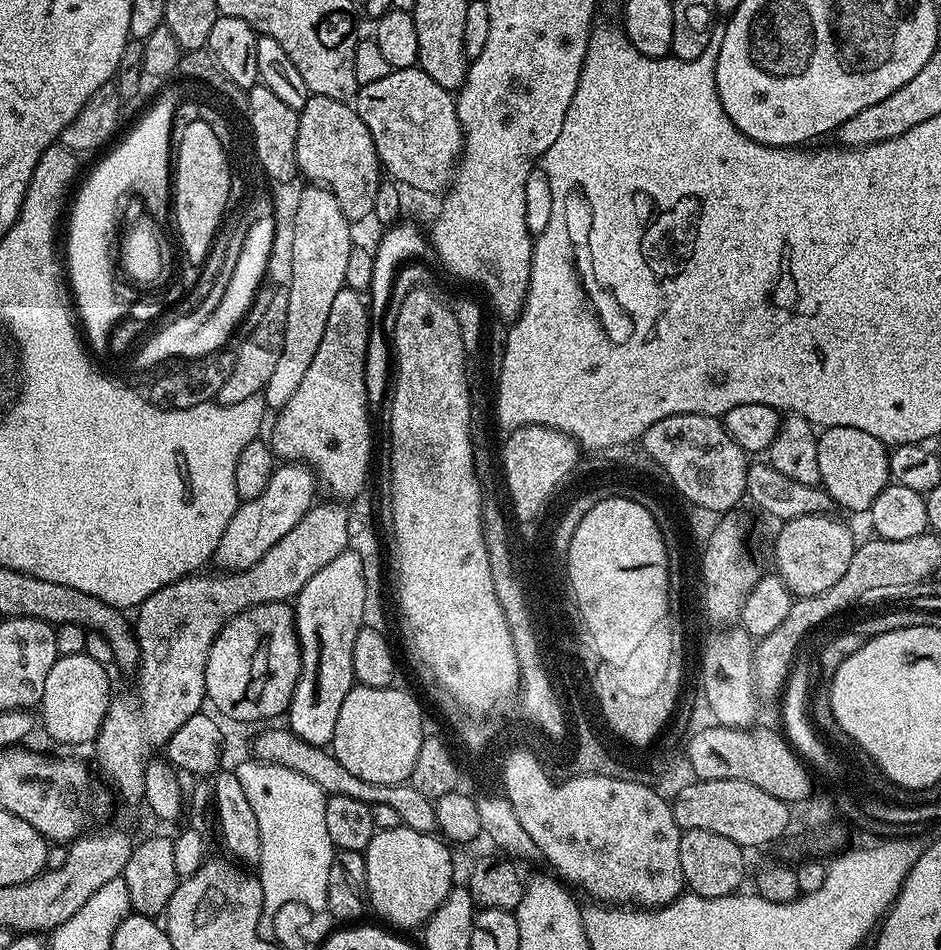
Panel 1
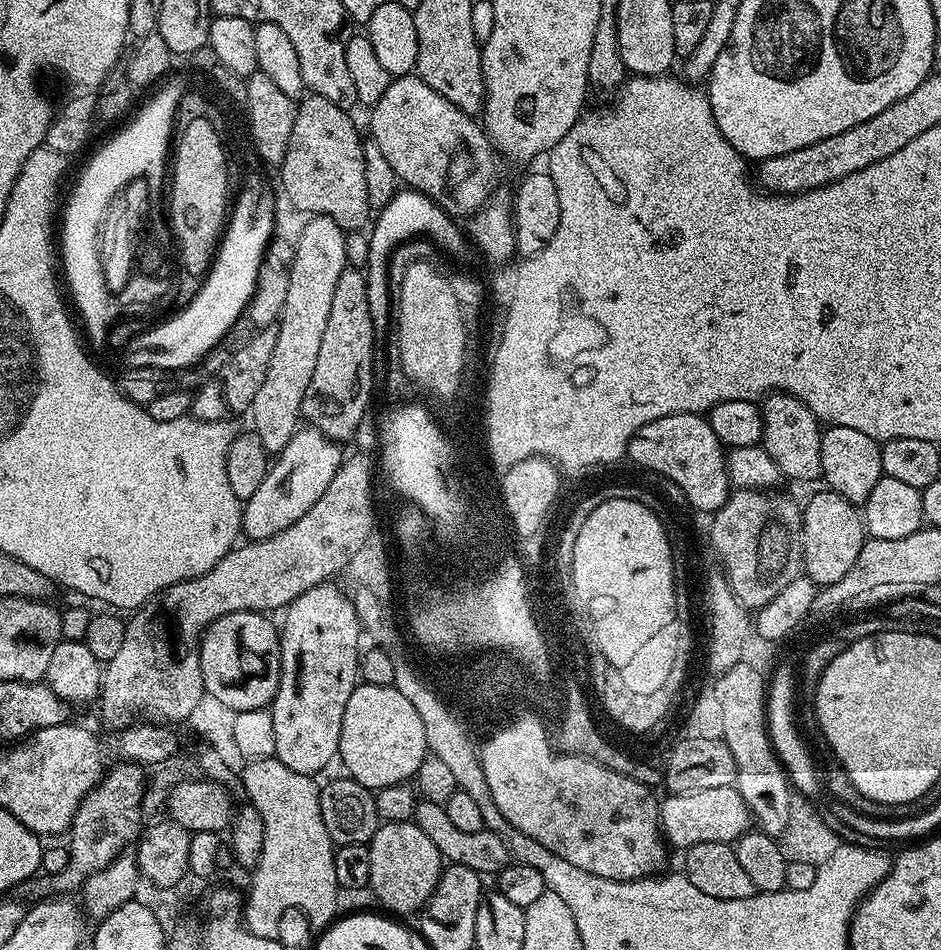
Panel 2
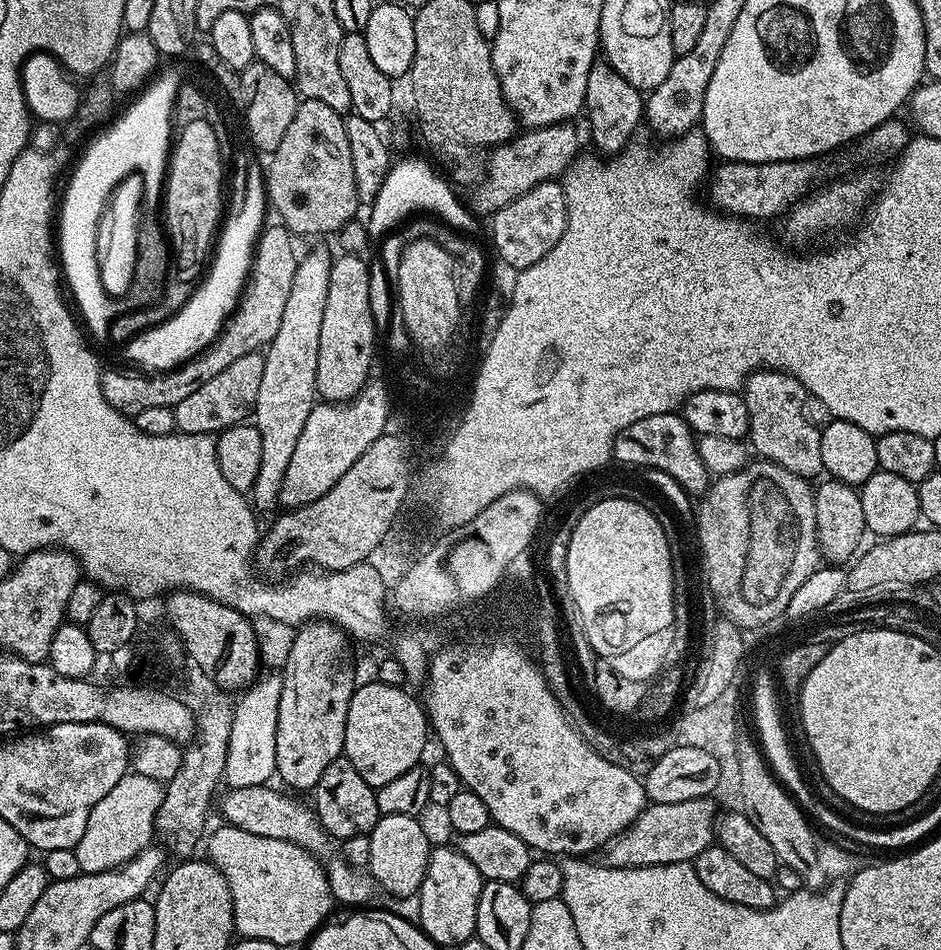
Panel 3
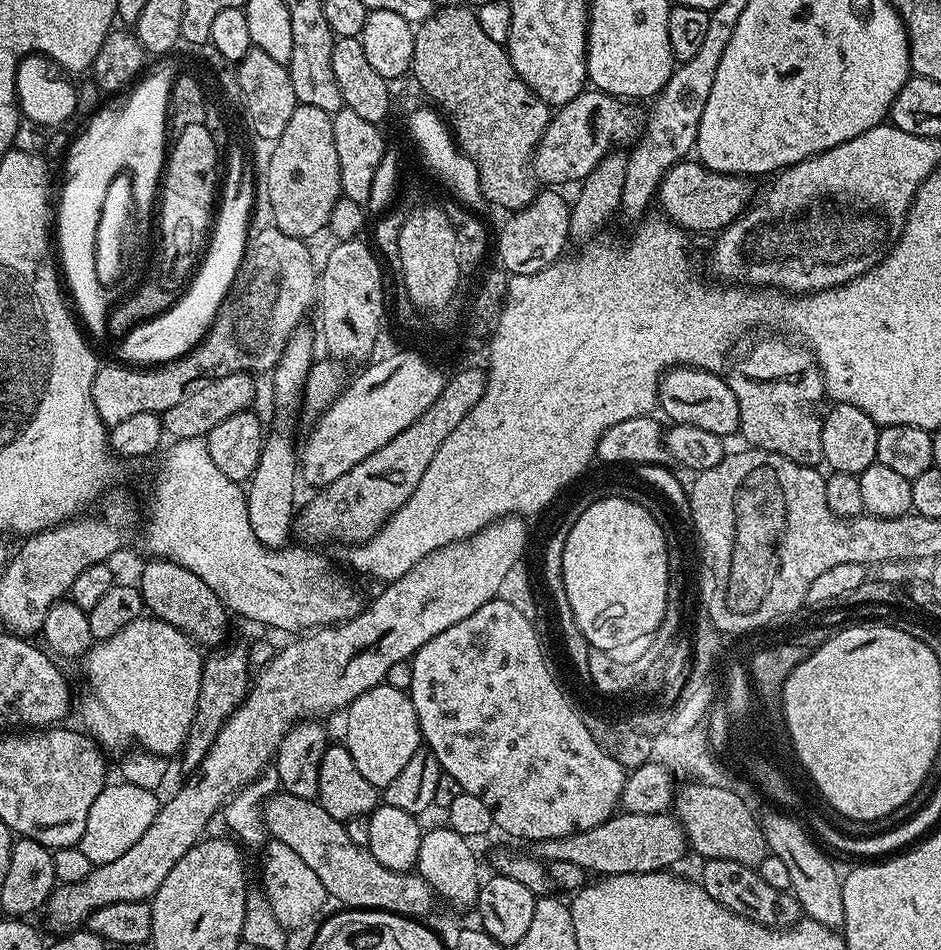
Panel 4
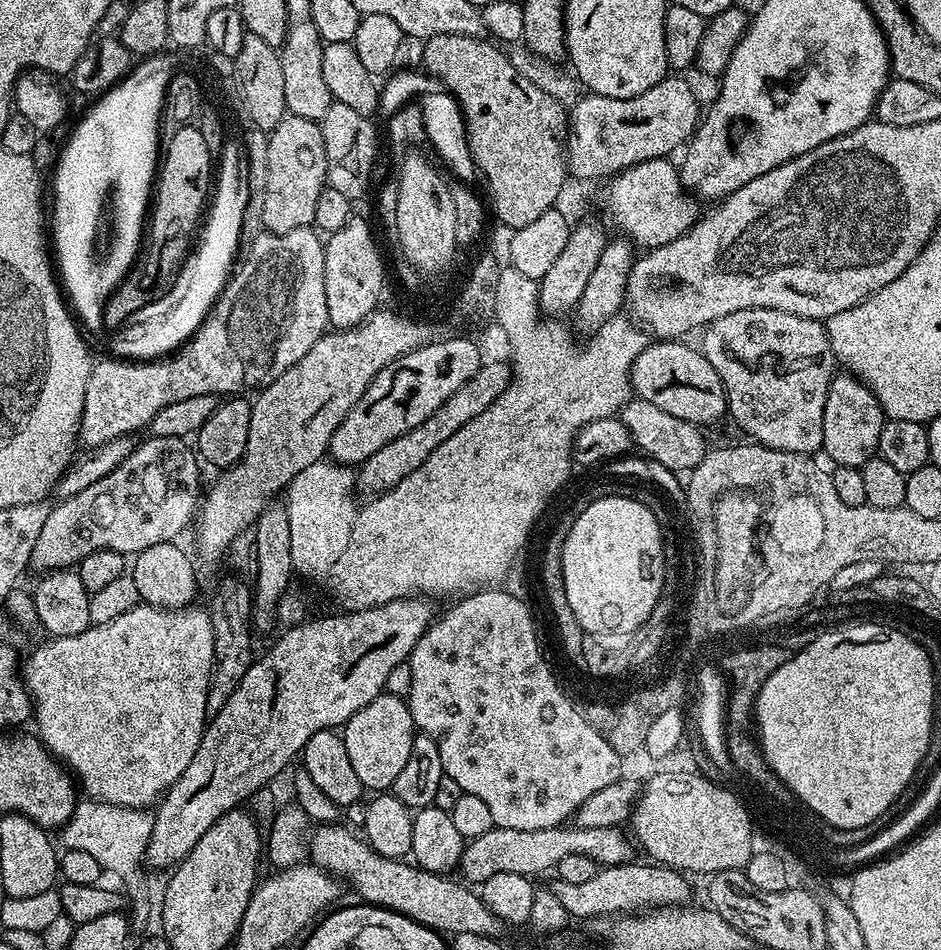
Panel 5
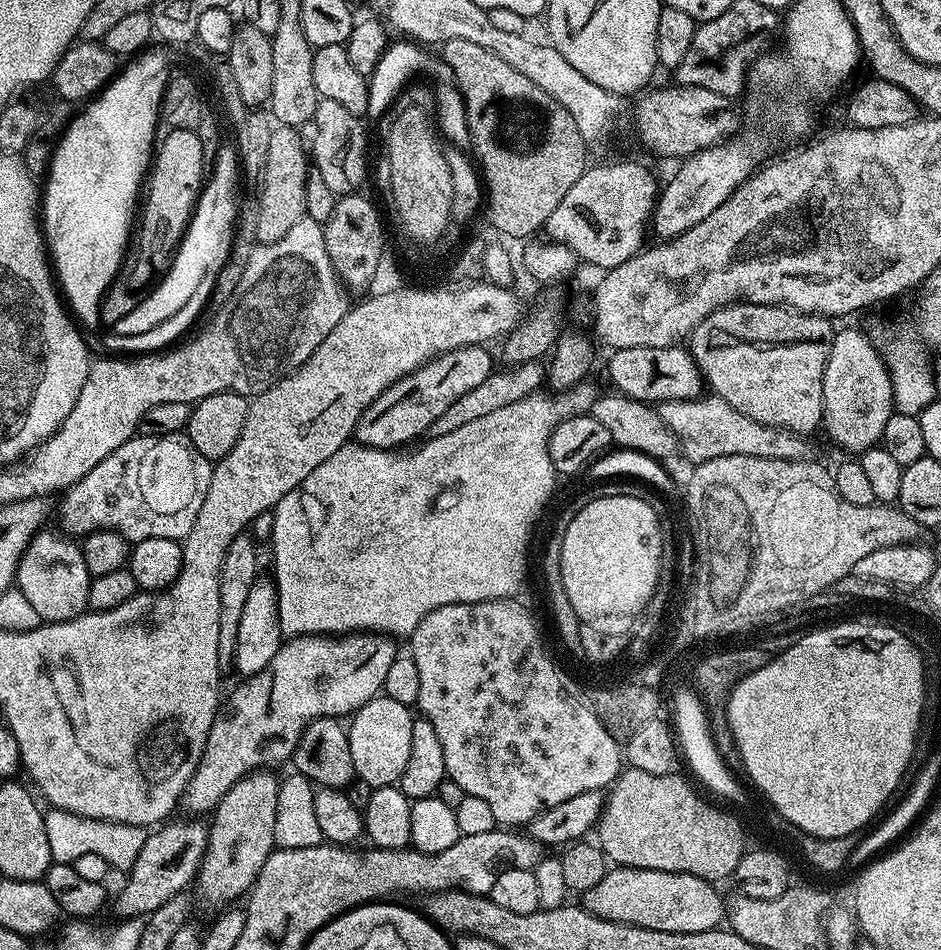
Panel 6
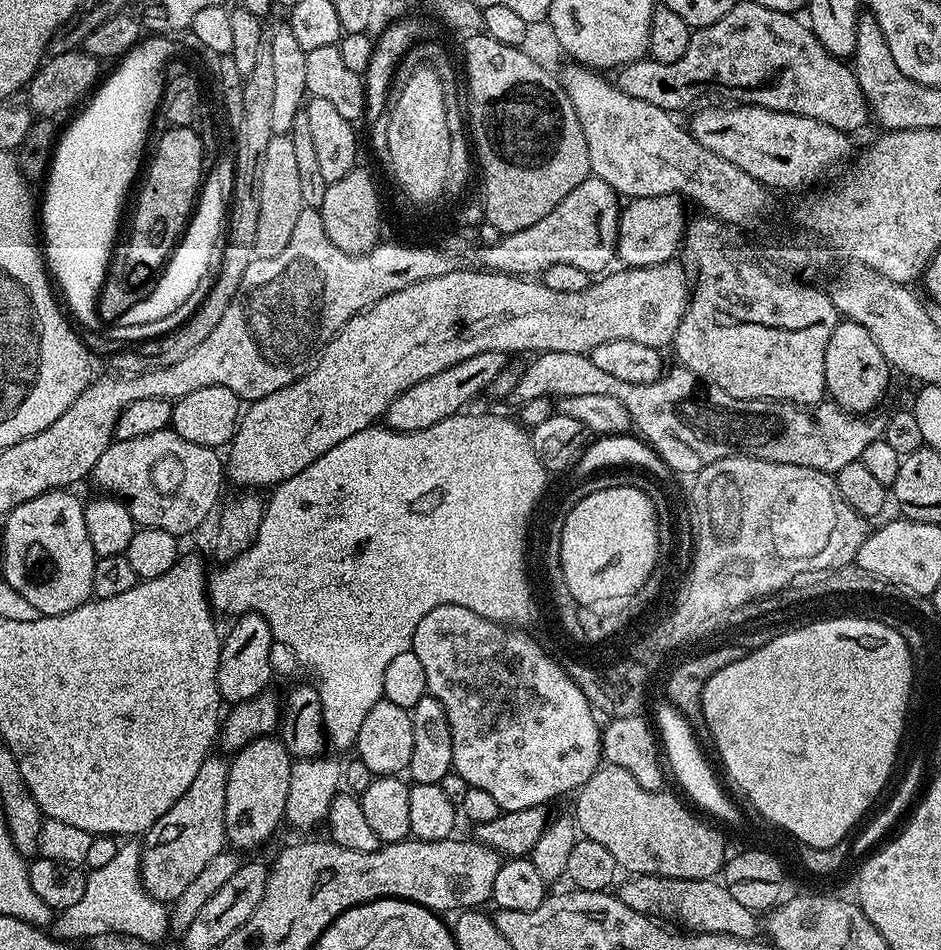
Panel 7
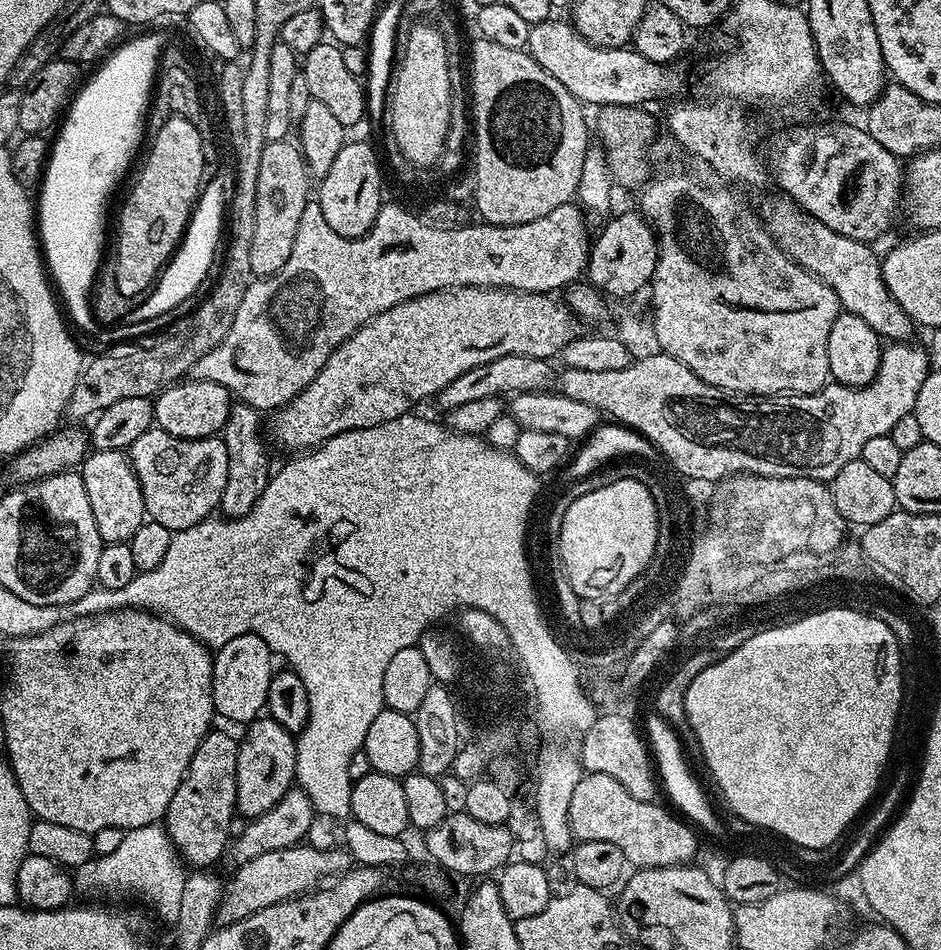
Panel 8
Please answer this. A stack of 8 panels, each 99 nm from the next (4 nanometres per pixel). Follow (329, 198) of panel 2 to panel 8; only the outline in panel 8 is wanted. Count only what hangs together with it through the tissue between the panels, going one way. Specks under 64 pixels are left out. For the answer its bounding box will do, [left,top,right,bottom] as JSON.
[250,139,310,277]

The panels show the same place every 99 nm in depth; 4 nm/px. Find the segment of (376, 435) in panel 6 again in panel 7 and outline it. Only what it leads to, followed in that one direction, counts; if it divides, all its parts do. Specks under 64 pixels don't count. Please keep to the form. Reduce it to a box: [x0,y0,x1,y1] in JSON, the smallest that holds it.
[382,352,506,432]

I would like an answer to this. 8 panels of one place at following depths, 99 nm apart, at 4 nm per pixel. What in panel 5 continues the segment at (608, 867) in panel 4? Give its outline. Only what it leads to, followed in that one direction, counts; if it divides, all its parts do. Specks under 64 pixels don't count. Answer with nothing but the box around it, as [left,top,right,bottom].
[458,826,634,886]

